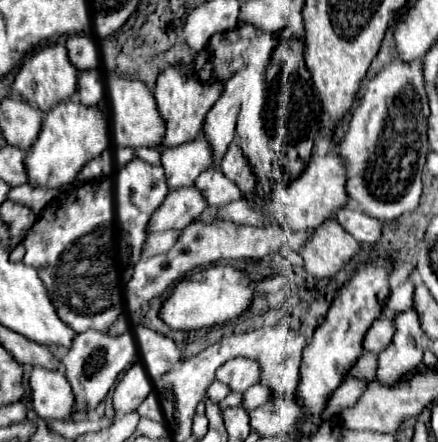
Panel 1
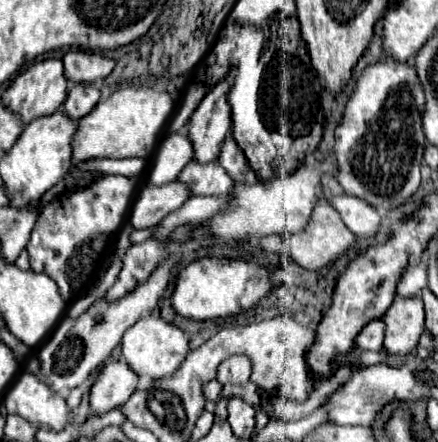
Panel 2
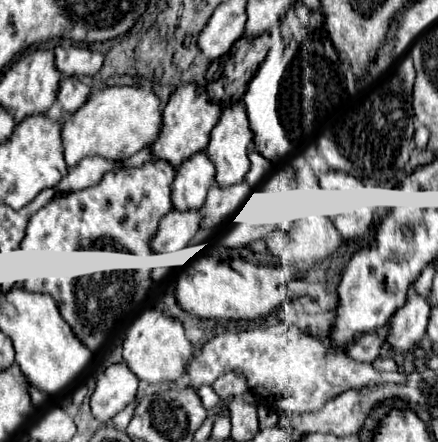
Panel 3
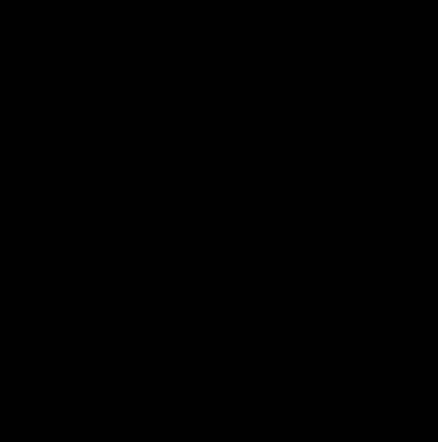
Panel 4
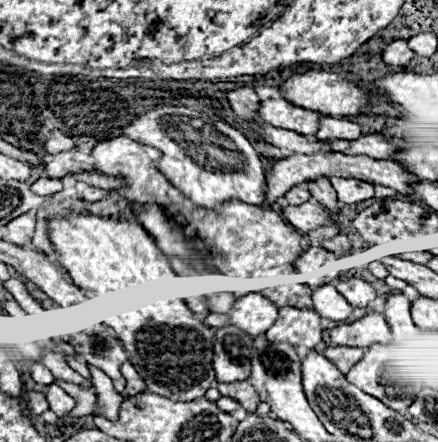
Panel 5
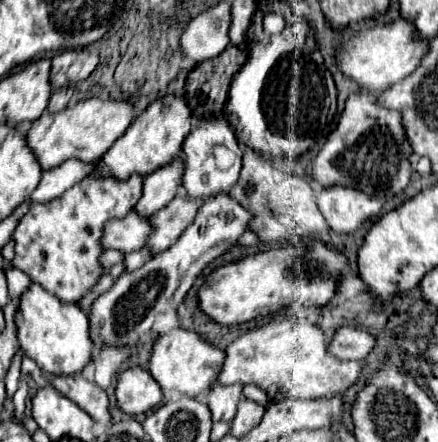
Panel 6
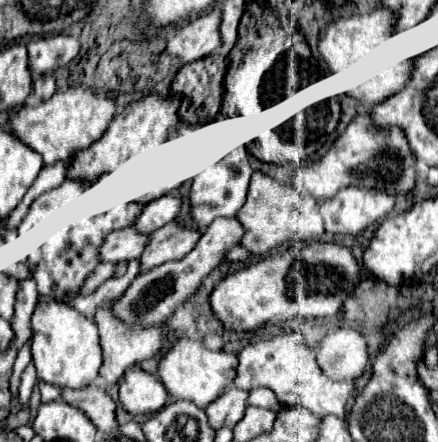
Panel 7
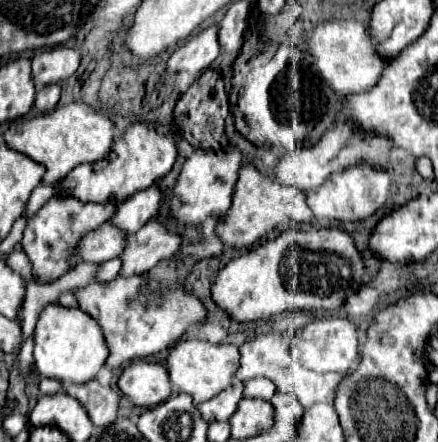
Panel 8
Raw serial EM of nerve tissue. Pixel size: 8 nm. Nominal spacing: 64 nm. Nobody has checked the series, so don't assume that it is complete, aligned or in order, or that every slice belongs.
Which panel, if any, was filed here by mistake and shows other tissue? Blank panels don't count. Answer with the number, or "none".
5

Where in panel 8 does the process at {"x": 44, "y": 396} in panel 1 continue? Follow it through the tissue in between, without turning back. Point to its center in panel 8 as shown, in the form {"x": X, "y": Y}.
{"x": 64, "y": 411}

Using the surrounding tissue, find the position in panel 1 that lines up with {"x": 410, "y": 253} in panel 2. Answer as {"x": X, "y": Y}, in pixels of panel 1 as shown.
{"x": 407, "y": 254}

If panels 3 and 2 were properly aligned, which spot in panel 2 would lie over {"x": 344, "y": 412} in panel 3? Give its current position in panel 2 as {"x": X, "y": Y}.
{"x": 339, "y": 402}

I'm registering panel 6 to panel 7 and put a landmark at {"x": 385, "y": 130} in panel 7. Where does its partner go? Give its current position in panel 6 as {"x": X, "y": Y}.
{"x": 374, "y": 122}

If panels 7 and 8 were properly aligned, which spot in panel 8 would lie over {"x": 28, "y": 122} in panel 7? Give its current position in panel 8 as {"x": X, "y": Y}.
{"x": 33, "y": 131}

